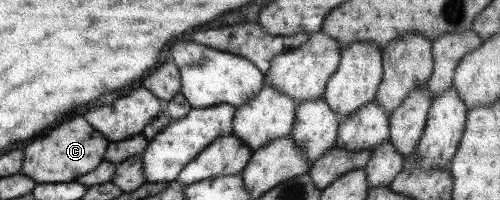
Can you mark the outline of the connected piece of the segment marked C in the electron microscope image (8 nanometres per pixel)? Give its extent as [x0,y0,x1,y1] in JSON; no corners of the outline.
[20,117,108,183]

